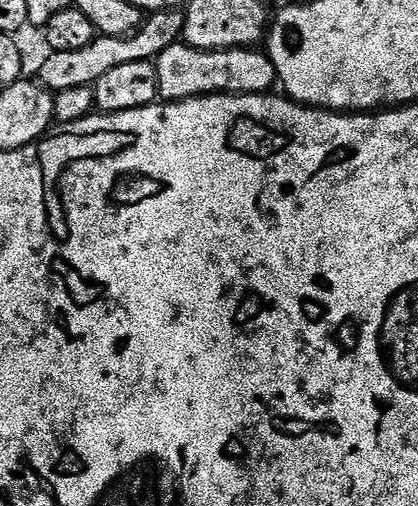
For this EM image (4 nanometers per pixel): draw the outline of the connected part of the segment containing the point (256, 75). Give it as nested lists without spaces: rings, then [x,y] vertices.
[[[183,42],[172,44],[154,63],[158,74],[159,99],[164,102],[192,100],[195,96],[213,94],[267,93],[271,84],[277,83],[276,68],[263,51],[251,48],[225,48],[203,52],[201,48],[190,48]]]

